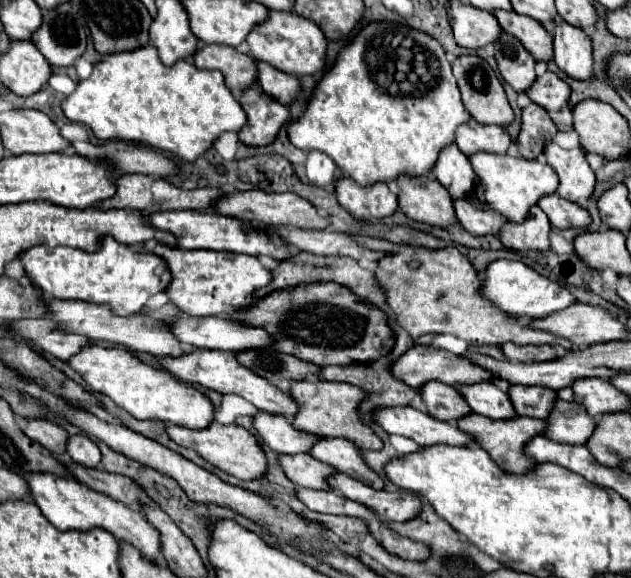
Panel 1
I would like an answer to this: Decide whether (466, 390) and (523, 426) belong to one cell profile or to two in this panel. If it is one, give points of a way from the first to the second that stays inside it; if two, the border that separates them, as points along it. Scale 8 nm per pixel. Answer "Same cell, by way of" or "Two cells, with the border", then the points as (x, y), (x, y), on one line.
Two cells, with the border (472, 412), (477, 413), (478, 415), (484, 415), (484, 417), (490, 417), (490, 419), (497, 420), (511, 419), (512, 417), (515, 417), (517, 414)

